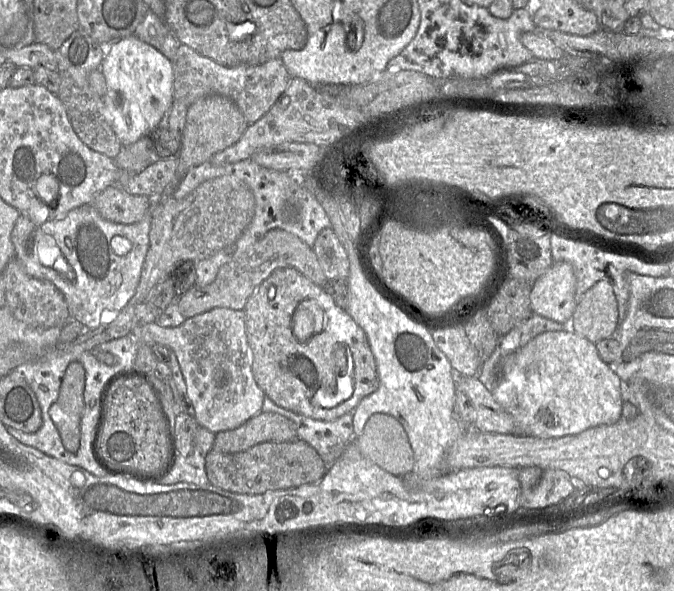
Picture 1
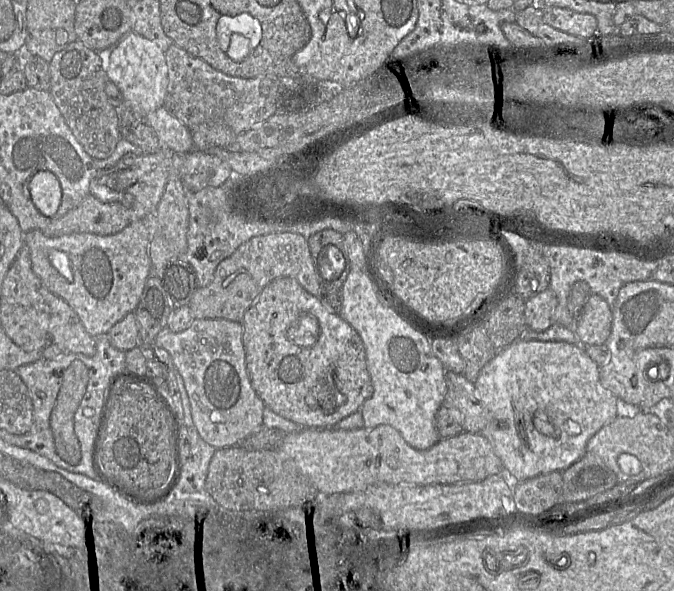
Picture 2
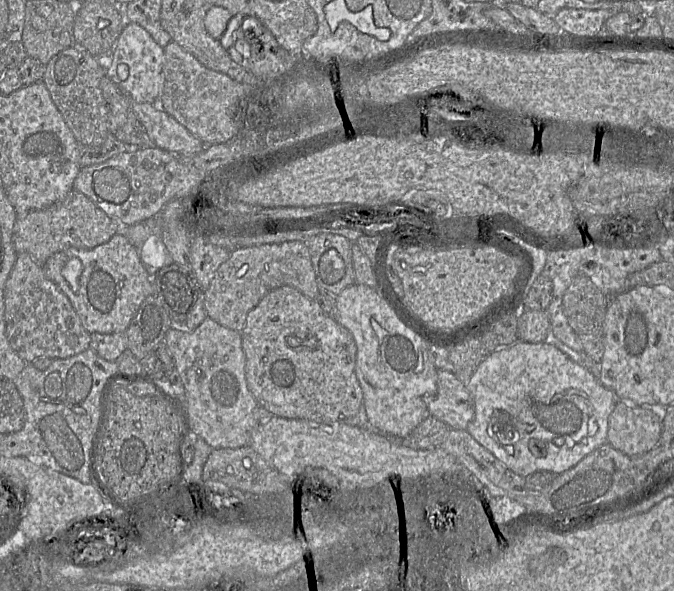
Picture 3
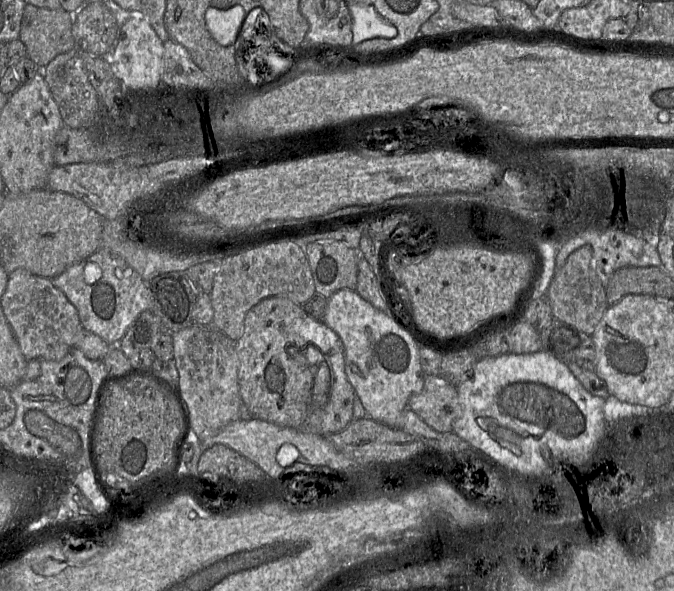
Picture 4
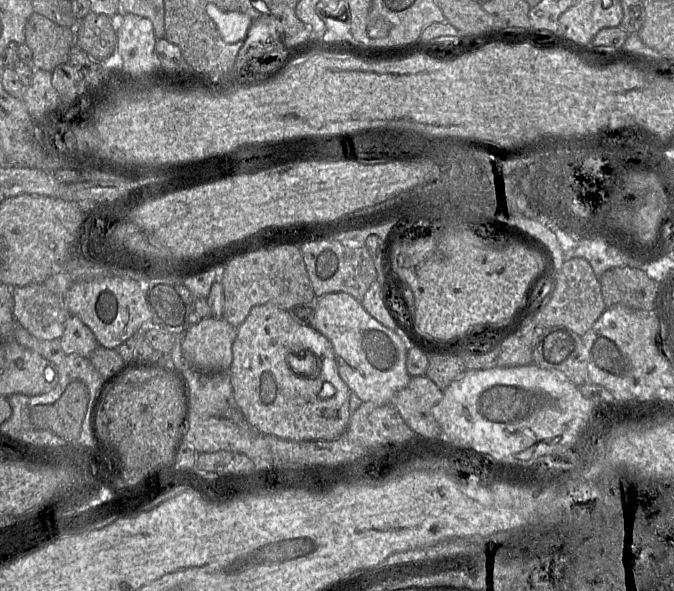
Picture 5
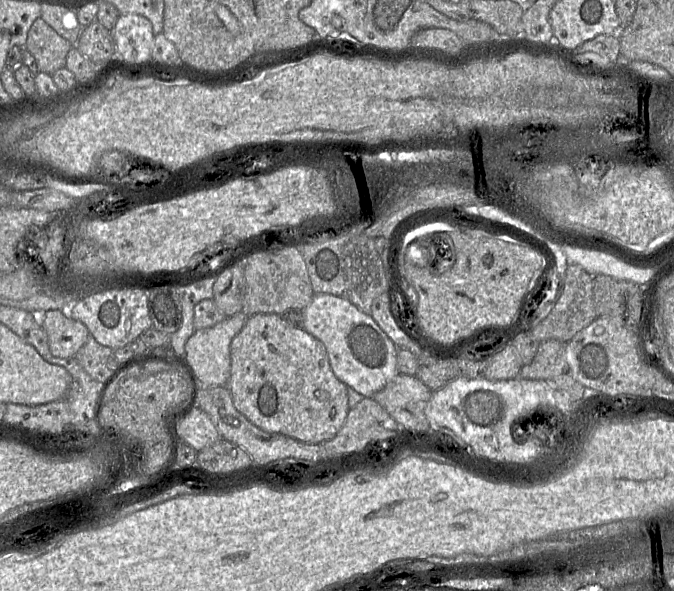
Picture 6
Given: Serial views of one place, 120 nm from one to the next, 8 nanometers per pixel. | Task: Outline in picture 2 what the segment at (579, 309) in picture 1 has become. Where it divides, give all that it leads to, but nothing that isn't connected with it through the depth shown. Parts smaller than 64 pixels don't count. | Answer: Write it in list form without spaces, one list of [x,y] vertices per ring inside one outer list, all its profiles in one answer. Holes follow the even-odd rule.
[[[591,294],[575,320],[574,333],[582,346],[606,343],[612,327],[612,310],[599,295]]]

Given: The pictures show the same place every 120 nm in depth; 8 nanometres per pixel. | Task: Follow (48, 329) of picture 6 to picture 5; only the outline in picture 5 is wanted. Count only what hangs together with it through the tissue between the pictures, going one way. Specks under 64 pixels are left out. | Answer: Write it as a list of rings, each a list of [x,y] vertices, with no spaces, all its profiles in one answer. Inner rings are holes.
[[[69,315],[60,337],[62,350],[67,354],[89,357],[98,346],[92,331],[77,316]]]

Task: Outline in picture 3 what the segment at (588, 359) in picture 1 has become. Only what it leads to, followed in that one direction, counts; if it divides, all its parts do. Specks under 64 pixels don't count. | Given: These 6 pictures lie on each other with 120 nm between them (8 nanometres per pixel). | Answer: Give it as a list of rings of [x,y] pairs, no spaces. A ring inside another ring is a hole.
[[[518,340],[489,353],[466,387],[475,411],[466,431],[517,475],[526,477],[536,472],[561,474],[607,443],[608,421],[616,406],[614,392],[550,343]]]

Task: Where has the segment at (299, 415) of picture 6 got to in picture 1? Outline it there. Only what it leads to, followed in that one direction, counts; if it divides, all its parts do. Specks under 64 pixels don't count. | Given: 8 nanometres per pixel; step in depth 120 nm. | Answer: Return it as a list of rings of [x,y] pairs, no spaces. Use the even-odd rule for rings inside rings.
[[[293,267],[278,268],[265,279],[248,299],[244,308],[246,316],[246,334],[252,350],[252,373],[258,386],[278,406],[306,417],[333,421],[347,413],[352,413],[360,401],[379,387],[377,365],[364,330],[355,322],[345,308],[336,304],[323,287],[316,285]]]

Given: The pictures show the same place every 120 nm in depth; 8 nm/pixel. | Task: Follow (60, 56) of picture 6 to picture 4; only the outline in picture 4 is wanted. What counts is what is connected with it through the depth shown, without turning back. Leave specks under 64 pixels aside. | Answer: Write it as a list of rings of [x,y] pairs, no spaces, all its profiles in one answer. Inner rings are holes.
[[[26,4],[24,7],[20,26],[19,40],[25,45],[27,57],[29,57],[38,68],[45,66],[57,55],[76,50],[76,42],[72,35],[74,15],[62,8],[51,10]]]

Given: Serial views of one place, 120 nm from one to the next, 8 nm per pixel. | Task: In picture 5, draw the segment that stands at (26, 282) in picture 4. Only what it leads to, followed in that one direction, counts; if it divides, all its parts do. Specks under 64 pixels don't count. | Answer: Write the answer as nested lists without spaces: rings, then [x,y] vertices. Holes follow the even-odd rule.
[[[44,284],[12,287],[12,295],[12,313],[22,327],[40,339],[60,339],[69,318],[63,297],[52,293]]]

